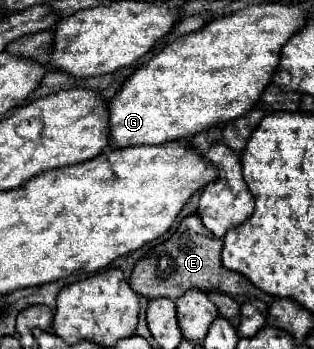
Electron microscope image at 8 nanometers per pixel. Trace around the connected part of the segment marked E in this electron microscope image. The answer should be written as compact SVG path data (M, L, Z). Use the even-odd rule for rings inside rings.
M197 213L187 215L181 219L177 231L167 241L163 241L147 257L137 261L131 273L129 285L133 287L133 291L137 291L137 295L143 295L147 299L169 297L171 301L175 301L187 289L201 289L201 291L229 293L233 299L237 299L237 303L247 303L249 299L263 299L267 305L271 305L273 301L271 295L255 287L245 275L223 267L221 247L223 247L223 241L213 233L209 233L207 227L203 227Z

